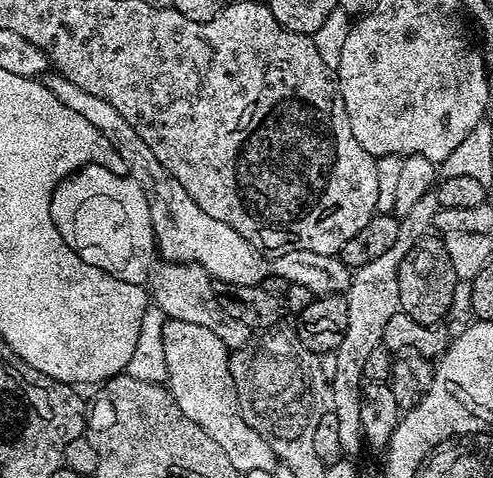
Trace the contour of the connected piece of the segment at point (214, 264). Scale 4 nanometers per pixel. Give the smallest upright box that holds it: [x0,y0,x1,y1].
[45,74,353,297]

